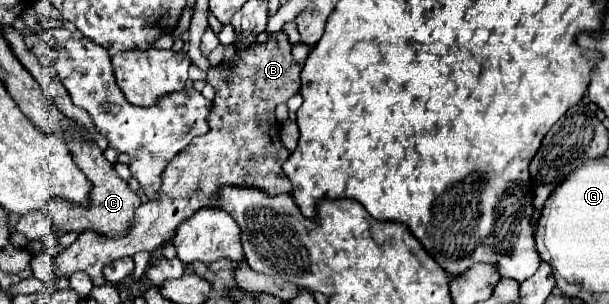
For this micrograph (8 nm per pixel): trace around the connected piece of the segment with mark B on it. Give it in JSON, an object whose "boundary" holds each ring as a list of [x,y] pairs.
{"boundary":[[[278,31],[270,35],[268,43],[256,43],[250,49],[236,53],[230,63],[210,66],[206,82],[214,87],[222,98],[214,99],[212,111],[208,115],[210,131],[194,139],[162,175],[162,187],[158,201],[142,203],[134,213],[134,225],[130,233],[118,241],[106,241],[98,233],[82,233],[70,247],[66,247],[52,263],[54,275],[70,277],[76,271],[84,271],[92,277],[94,285],[104,285],[102,267],[106,263],[123,257],[132,257],[138,251],[154,251],[164,241],[170,241],[176,227],[186,221],[196,209],[220,207],[218,197],[222,187],[256,187],[266,191],[266,195],[290,193],[290,181],[284,177],[282,163],[288,159],[290,151],[280,143],[278,121],[274,117],[274,107],[286,103],[292,95],[300,91],[300,67],[292,59],[292,45],[288,37]]]}

